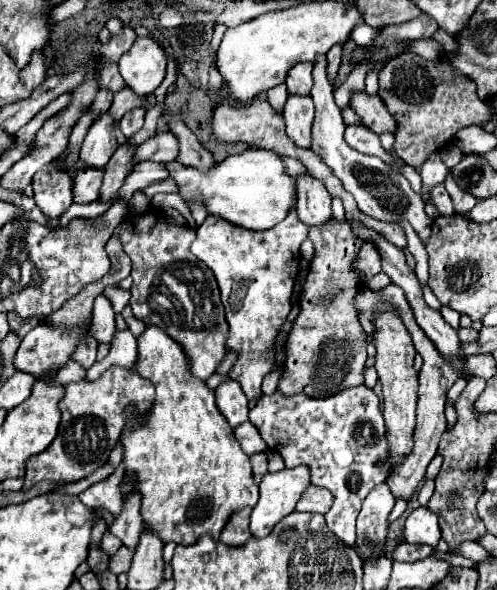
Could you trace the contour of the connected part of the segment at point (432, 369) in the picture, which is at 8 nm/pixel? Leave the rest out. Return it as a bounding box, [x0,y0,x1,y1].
[379,284,459,502]

